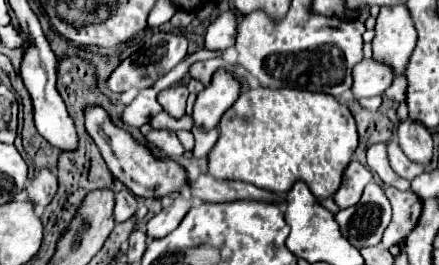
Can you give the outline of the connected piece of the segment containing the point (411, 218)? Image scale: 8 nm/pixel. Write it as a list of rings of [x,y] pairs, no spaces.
[[[386,188],[384,192],[394,210],[392,222],[382,238],[382,246],[390,248],[394,244],[400,244],[410,234],[410,230],[414,230],[414,226],[418,224],[418,218],[422,214],[422,200],[412,190],[402,192],[396,188]]]

